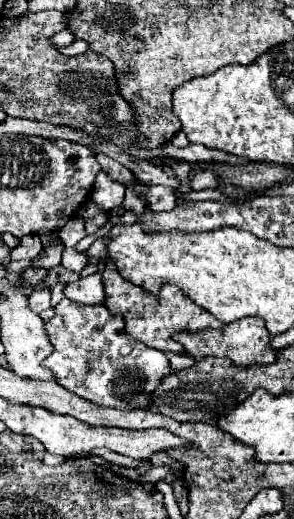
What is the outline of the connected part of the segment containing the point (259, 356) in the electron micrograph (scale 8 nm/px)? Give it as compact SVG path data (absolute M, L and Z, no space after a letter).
M247 316L235 322L225 324L221 330L197 330L197 332L175 332L173 336L177 342L183 344L185 352L193 356L195 360L205 358L205 356L219 356L219 358L229 358L235 366L267 366L275 360L275 352L269 344L271 334L263 326L261 318Z

